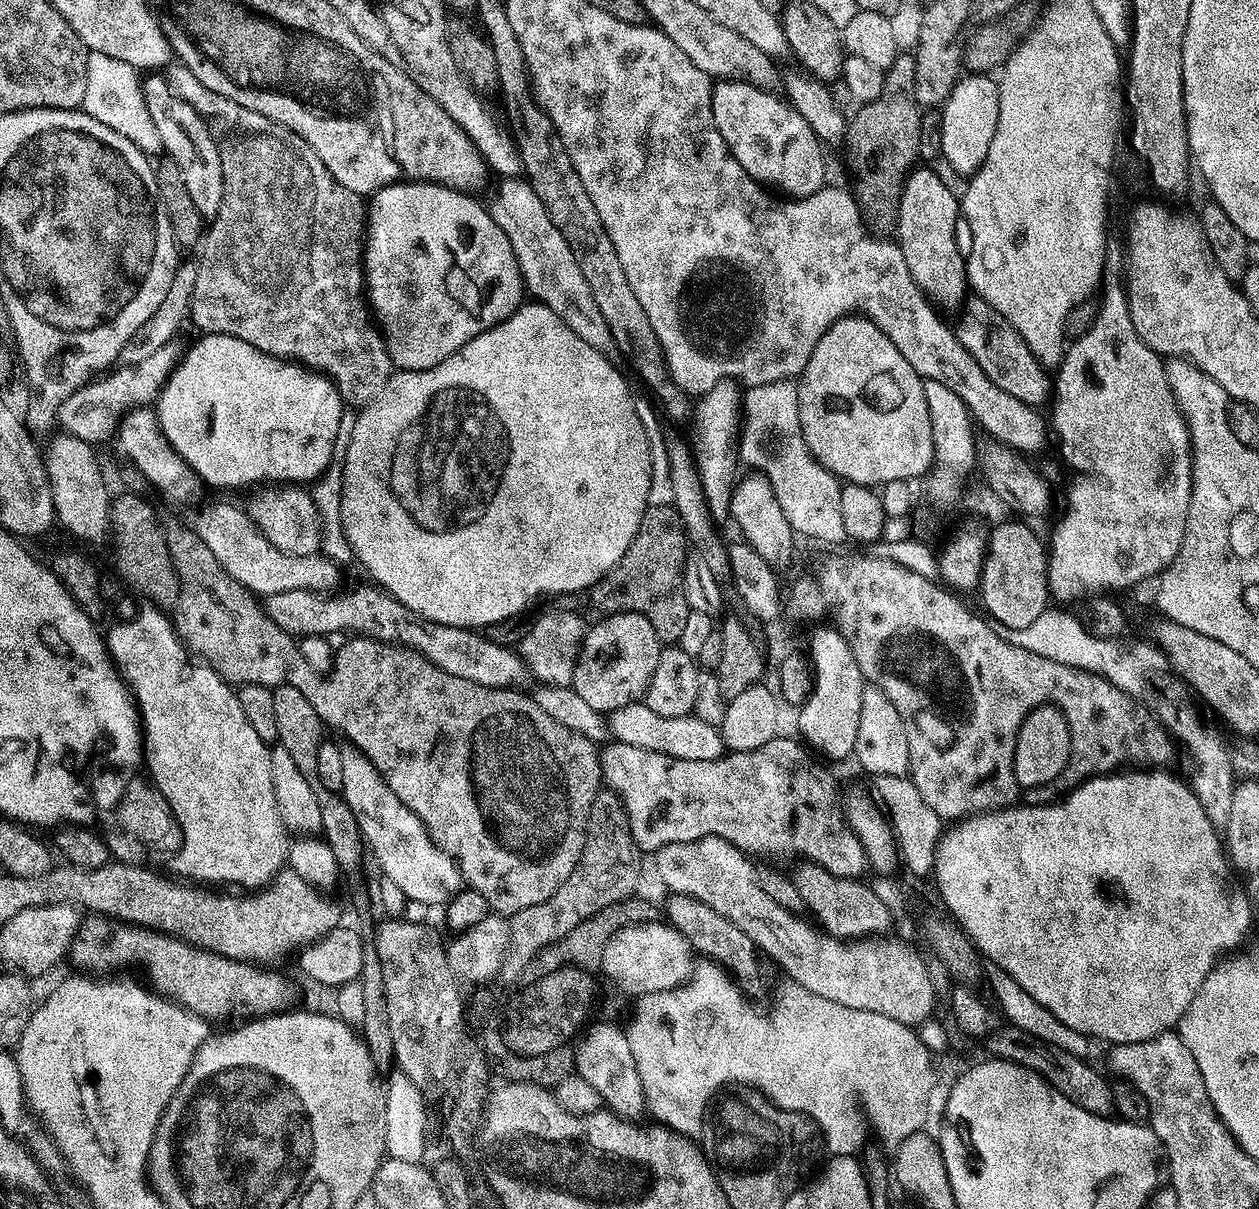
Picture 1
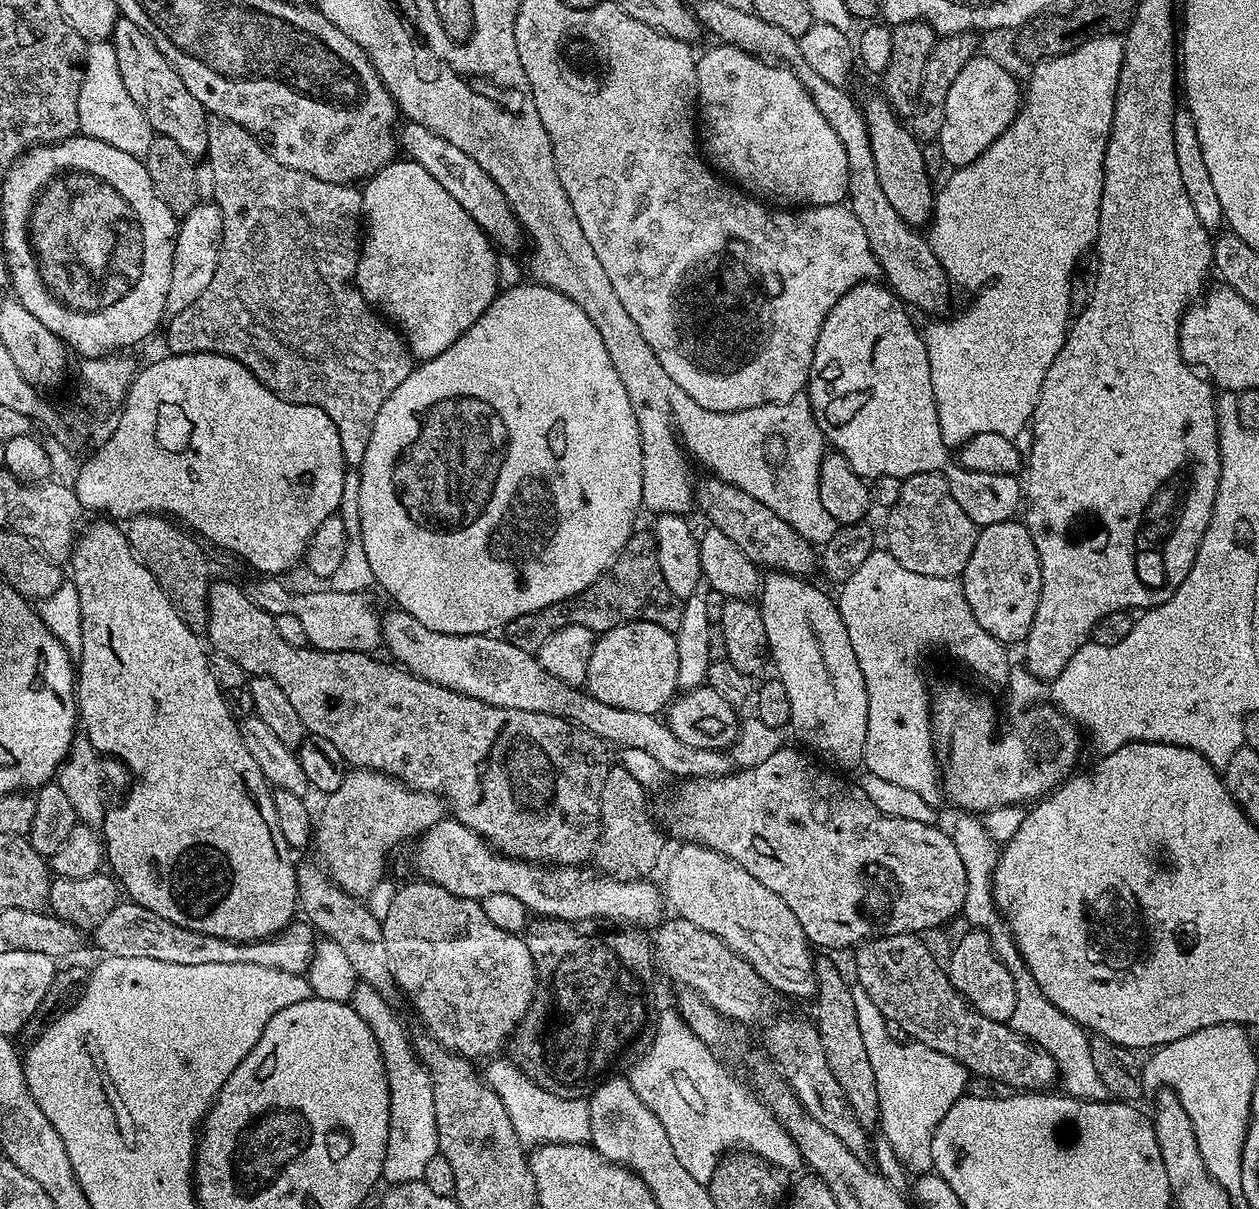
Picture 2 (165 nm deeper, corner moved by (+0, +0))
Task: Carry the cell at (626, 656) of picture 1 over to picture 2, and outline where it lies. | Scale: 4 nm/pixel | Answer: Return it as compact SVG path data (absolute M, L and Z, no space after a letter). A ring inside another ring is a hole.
M630 622L622 626L614 626L614 630L599 633L594 646L594 654L590 656L590 670L586 692L607 706L633 708L641 714L655 716L669 707L670 701L677 695L678 642L675 635L667 632L654 622Z

